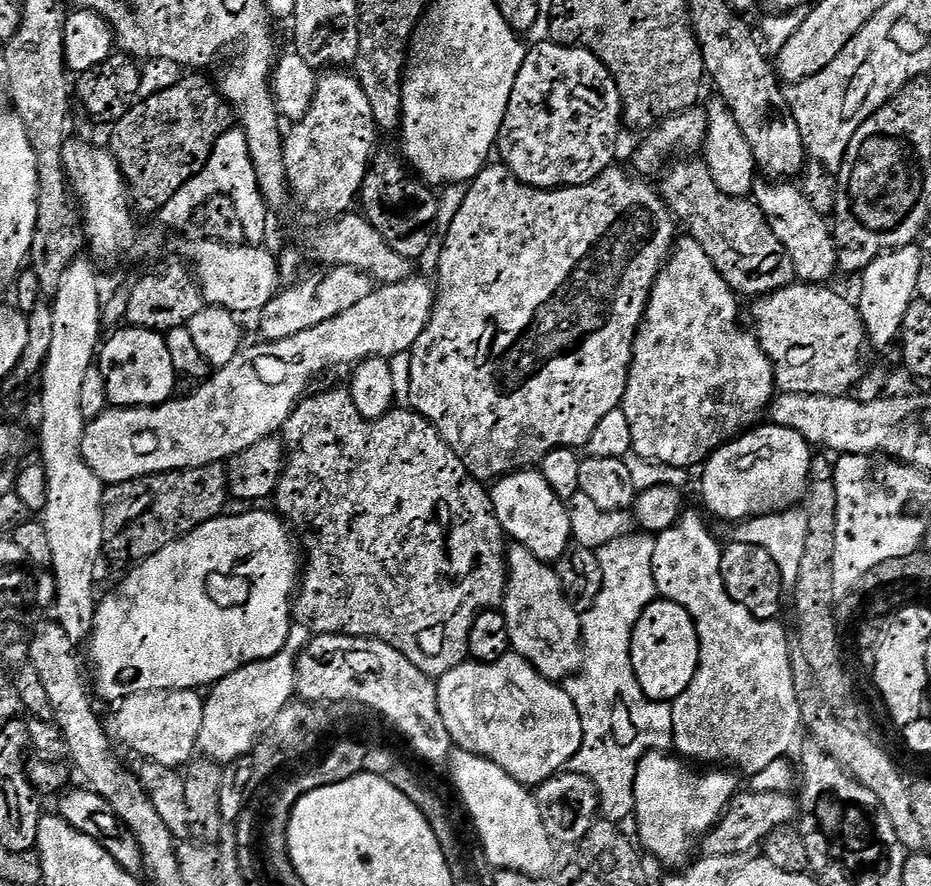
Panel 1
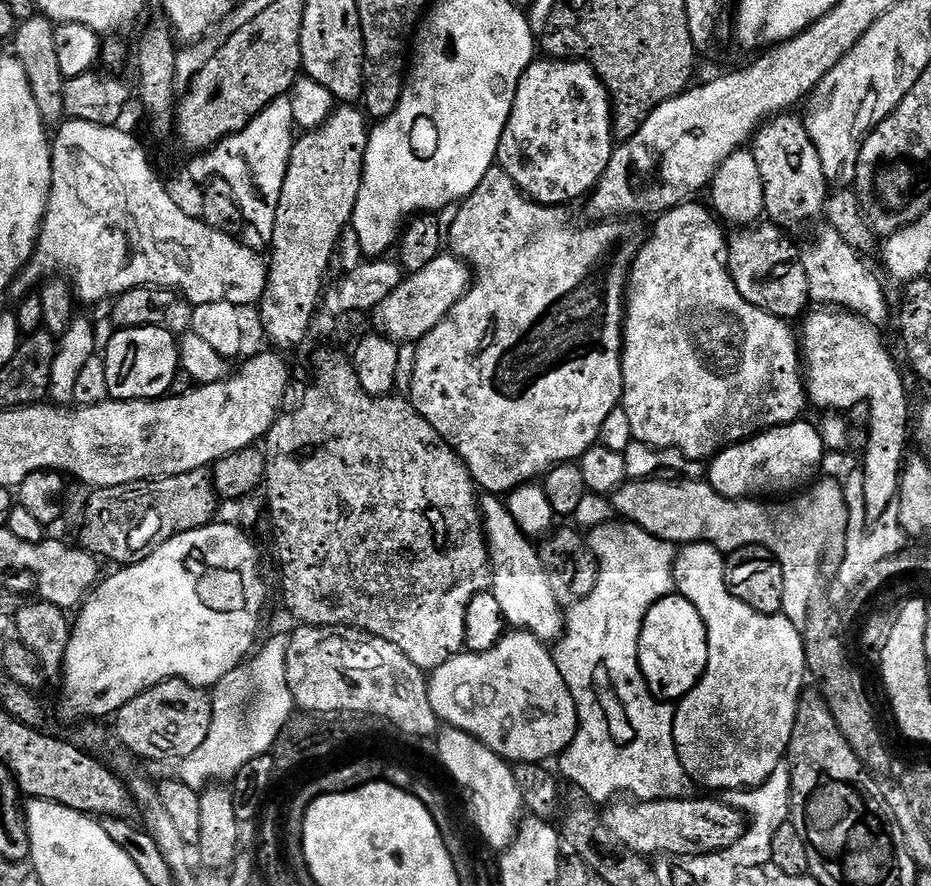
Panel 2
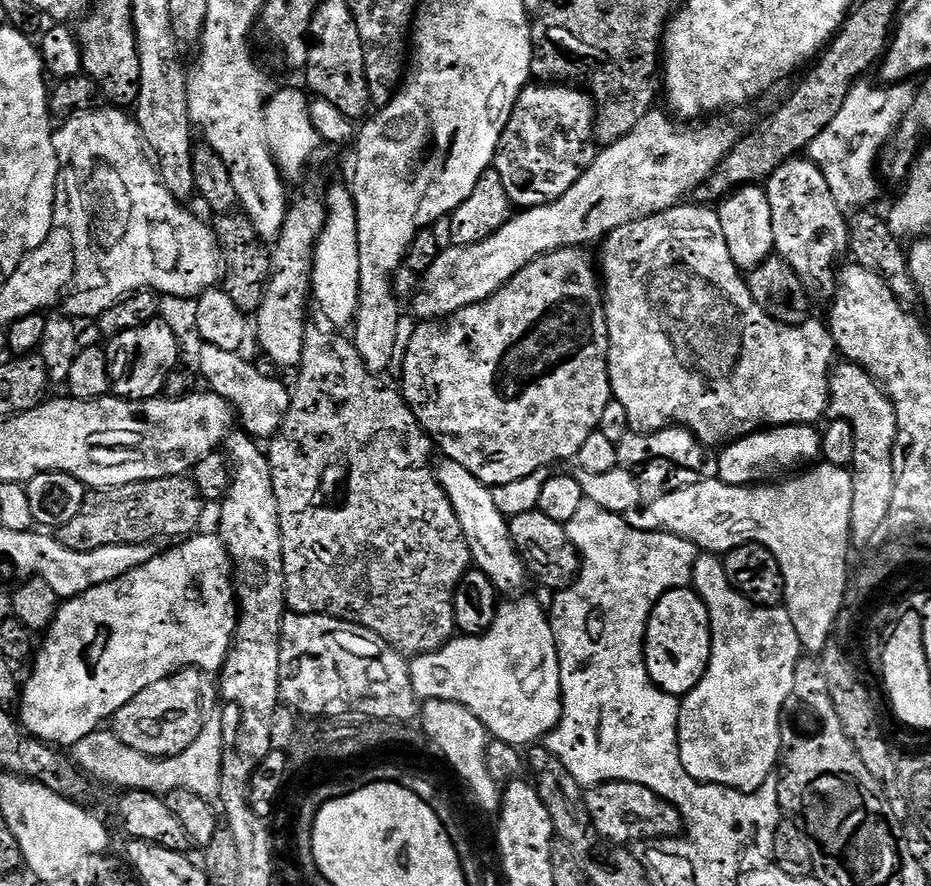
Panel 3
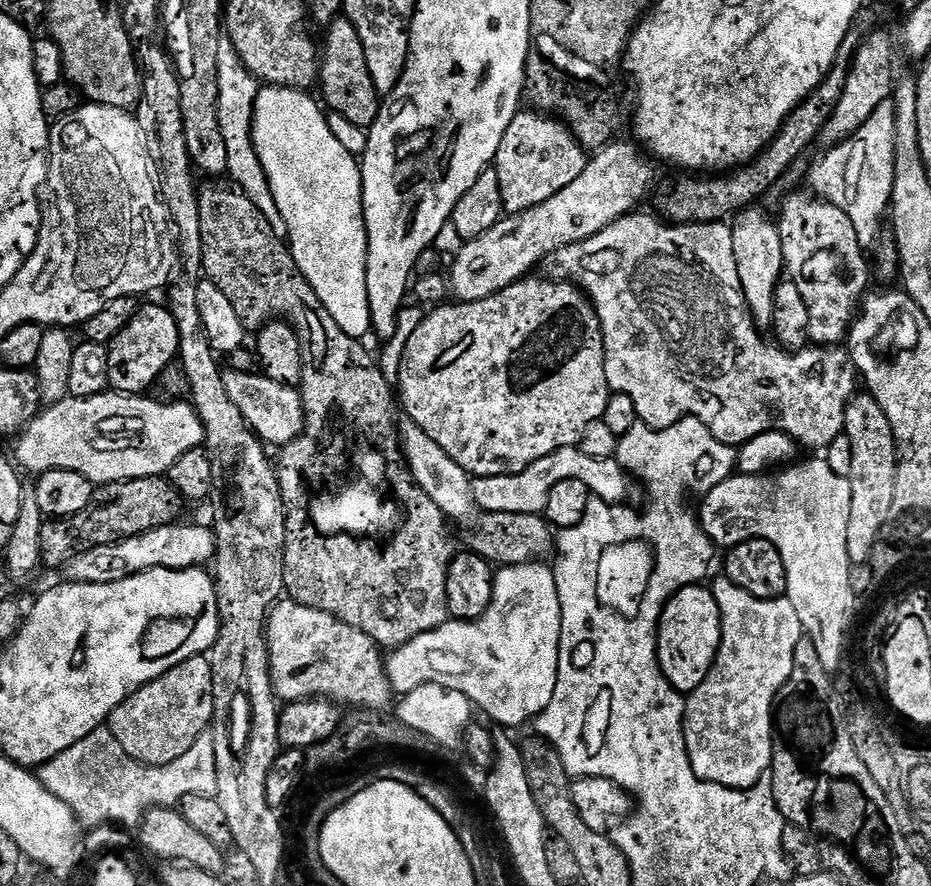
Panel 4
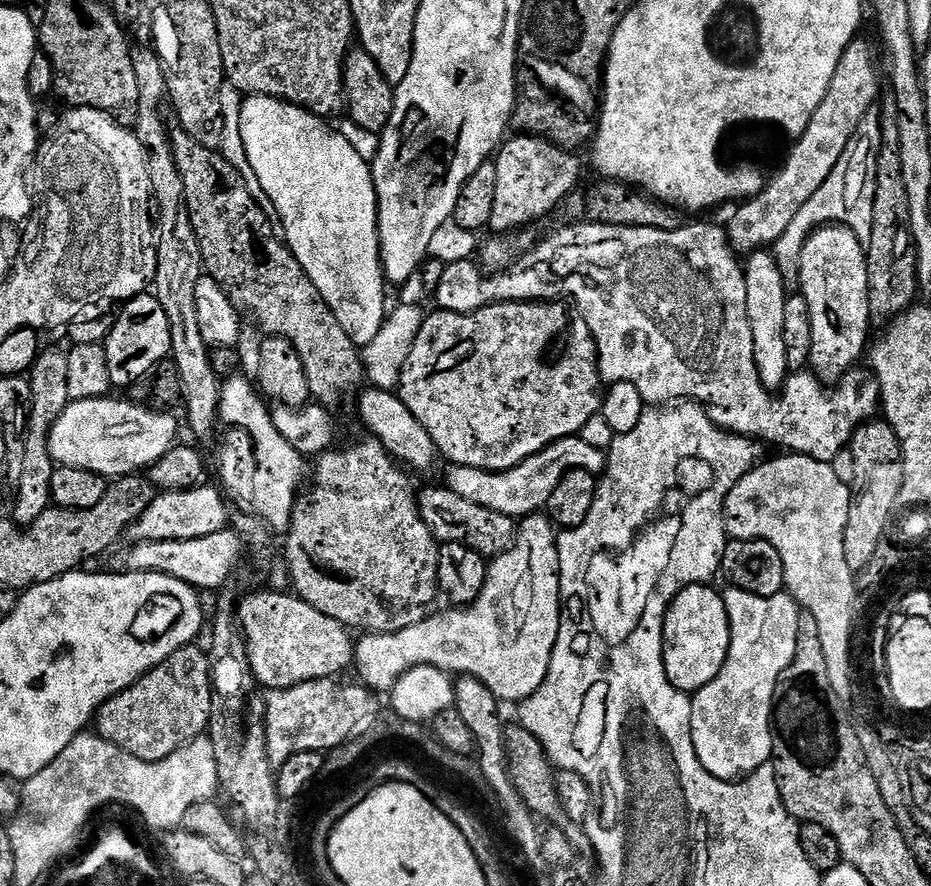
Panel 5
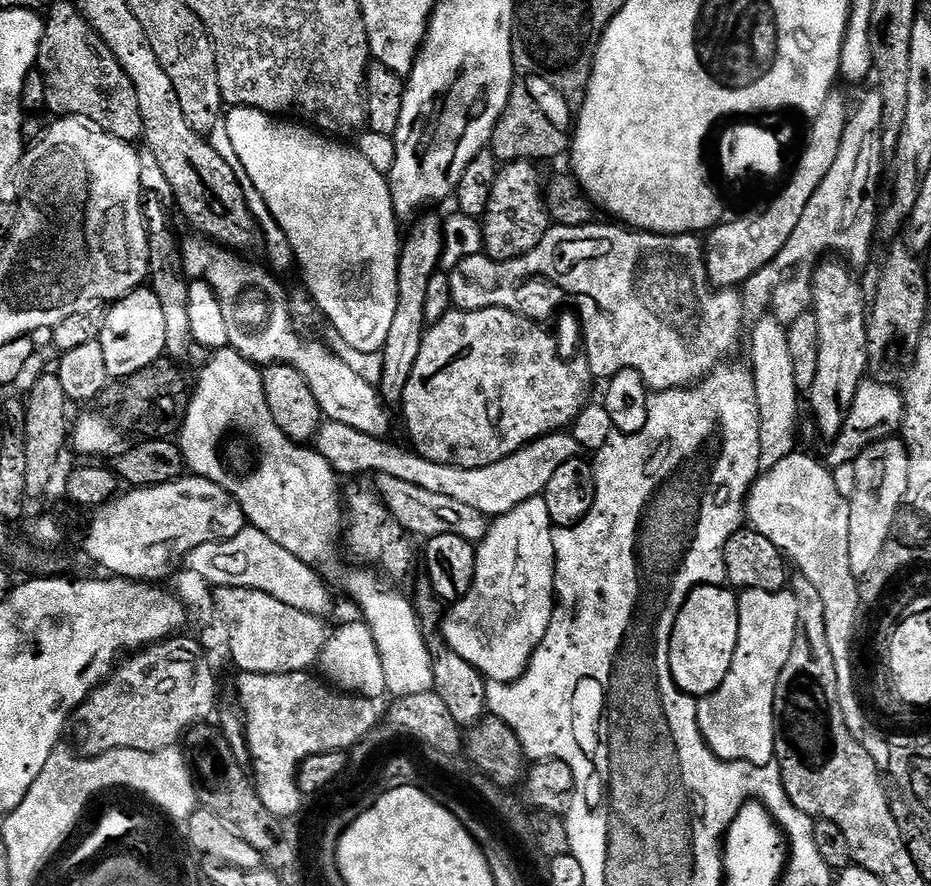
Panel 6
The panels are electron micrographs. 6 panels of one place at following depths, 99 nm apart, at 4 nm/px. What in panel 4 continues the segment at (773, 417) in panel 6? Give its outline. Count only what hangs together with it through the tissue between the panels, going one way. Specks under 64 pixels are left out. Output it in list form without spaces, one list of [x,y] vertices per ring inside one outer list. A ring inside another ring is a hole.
[[[759,208],[744,209],[736,214],[731,223],[734,258],[738,265],[739,281],[743,296],[757,327],[771,327],[774,312],[774,290],[785,273],[784,255],[779,227]]]

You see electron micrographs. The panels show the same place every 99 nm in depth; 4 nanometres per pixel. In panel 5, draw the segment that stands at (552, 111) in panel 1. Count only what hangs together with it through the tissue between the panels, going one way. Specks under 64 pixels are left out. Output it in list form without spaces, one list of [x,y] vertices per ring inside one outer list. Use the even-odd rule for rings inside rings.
[[[513,135],[501,143],[494,156],[498,186],[494,190],[494,214],[490,214],[493,233],[503,234],[527,229],[535,220],[552,212],[572,192],[580,180],[579,155],[559,148],[537,136]]]

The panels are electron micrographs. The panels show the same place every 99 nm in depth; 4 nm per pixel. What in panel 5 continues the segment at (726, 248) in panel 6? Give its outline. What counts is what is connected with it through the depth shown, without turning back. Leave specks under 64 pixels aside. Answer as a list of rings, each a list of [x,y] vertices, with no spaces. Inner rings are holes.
[[[863,38],[854,39],[850,46],[846,46],[842,62],[838,62],[834,78],[830,78],[826,98],[822,98],[818,110],[814,110],[814,118],[810,118],[810,126],[806,126],[802,138],[787,149],[782,163],[771,173],[764,189],[752,199],[743,201],[737,207],[740,209],[733,214],[732,221],[726,224],[728,243],[734,253],[751,254],[767,249],[775,245],[782,234],[786,234],[786,226],[790,226],[798,210],[814,198],[814,190],[818,190],[818,186],[830,178],[830,170],[838,166],[842,150],[846,149],[851,136],[858,130],[859,123],[870,115],[868,107],[875,102],[879,92],[880,80],[872,65],[872,52]]]

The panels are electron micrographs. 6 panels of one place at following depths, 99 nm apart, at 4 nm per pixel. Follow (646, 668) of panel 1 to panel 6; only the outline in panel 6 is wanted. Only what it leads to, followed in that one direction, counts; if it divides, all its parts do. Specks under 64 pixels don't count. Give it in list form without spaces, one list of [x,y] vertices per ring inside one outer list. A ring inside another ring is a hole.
[[[702,584],[689,594],[676,615],[670,638],[670,674],[674,682],[688,696],[703,698],[710,695],[730,674],[734,662],[734,650],[738,646],[738,596],[724,586]]]

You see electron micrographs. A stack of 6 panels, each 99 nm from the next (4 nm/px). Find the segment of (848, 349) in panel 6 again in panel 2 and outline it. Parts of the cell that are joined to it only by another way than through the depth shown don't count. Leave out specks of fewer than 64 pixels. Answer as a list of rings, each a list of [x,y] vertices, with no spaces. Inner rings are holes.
[[[780,114],[771,122],[761,124],[750,141],[750,151],[757,160],[762,185],[765,186],[767,219],[784,230],[808,224],[819,216],[821,219],[830,195],[822,158],[818,158],[818,150],[808,136],[805,121],[799,115],[792,115],[796,114]]]

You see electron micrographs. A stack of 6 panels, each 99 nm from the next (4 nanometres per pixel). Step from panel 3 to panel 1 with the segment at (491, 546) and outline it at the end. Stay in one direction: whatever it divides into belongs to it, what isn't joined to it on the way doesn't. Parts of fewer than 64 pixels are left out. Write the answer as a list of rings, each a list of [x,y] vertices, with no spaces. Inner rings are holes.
[[[513,543],[506,552],[508,558],[508,592],[504,596],[502,611],[512,643],[511,651],[526,658],[548,680],[567,681],[577,675],[584,666],[584,645],[582,643],[582,616],[574,607],[569,595],[560,583],[555,567],[540,560],[526,546]]]

